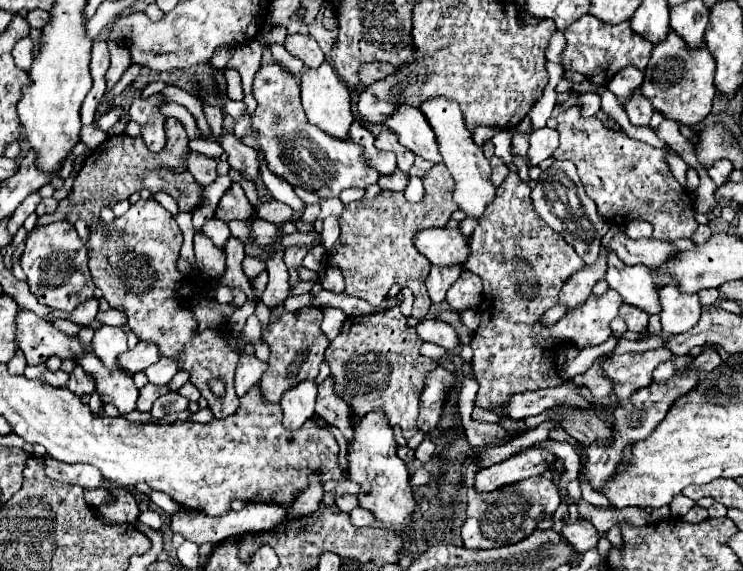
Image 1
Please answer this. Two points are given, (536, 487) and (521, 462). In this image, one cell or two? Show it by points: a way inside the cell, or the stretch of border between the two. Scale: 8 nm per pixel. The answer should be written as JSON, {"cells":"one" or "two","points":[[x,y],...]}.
{"cells":"two","points":[[479,468],[478,473],[474,477],[474,489],[478,493],[491,493],[505,486],[515,485],[517,482],[522,482],[535,476],[542,476]]}

